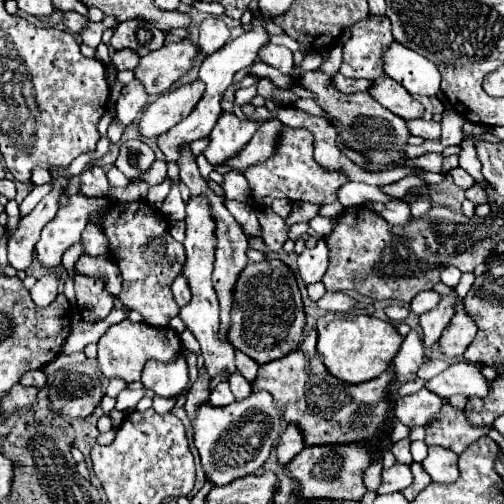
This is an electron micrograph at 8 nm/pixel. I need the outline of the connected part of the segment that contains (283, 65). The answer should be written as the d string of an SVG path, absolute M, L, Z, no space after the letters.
M266 45L260 51L260 61L264 61L266 65L282 71L282 73L292 73L294 69L294 61L292 61L292 51L286 47L278 47L278 45Z

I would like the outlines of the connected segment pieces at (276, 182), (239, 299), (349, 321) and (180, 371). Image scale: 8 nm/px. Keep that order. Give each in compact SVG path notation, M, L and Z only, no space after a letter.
M286 127L286 131L280 137L274 159L268 159L262 165L248 167L244 177L252 187L252 197L258 207L268 207L268 203L278 197L290 201L308 201L308 203L334 203L338 187L346 183L344 175L326 173L314 161L314 137L308 129L300 129L300 127L298 129Z
M278 259L248 263L236 283L228 341L262 365L296 351L304 335L304 325L306 313L294 271Z
M328 313L318 319L318 353L328 373L344 383L366 383L382 375L388 369L398 347L404 337L396 331L396 327L378 317L360 315L360 317L344 317L336 313Z
M178 355L170 363L158 363L158 361L146 363L144 373L142 373L142 383L146 387L154 389L154 393L158 397L174 399L174 397L182 395L190 387L186 359L182 355Z

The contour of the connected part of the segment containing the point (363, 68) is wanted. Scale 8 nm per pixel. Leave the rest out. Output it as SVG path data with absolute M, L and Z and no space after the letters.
M368 15L366 19L352 25L352 37L344 43L344 57L340 73L344 77L358 77L376 81L384 75L382 71L382 47L394 39L388 17Z

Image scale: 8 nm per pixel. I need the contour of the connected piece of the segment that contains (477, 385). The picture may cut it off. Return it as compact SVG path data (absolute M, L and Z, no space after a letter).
M464 361L450 365L446 371L430 379L426 383L426 389L440 395L444 401L448 401L452 395L484 399L490 393L490 381L482 375L480 367Z

